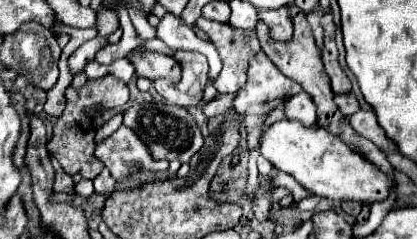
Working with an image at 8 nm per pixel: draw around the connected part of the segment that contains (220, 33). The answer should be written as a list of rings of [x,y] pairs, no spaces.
[[[198,18],[198,28],[202,28],[208,40],[216,46],[222,58],[222,72],[218,74],[214,86],[220,94],[236,92],[246,82],[246,70],[250,58],[260,52],[260,42],[254,30],[232,28],[230,24]]]

